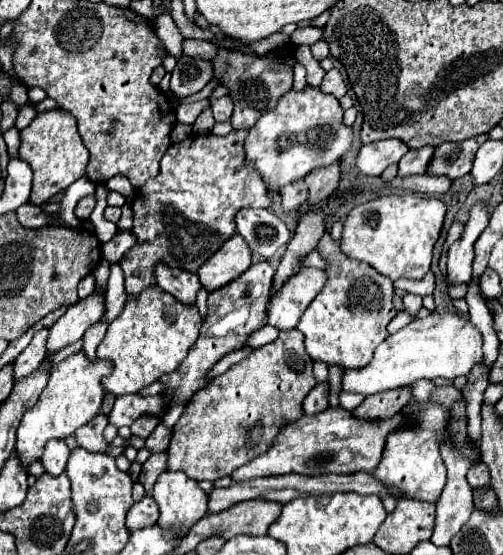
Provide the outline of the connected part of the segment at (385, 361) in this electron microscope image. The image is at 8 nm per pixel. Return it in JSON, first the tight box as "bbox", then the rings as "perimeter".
{"bbox":[341,312,481,396],"perimeter":[[[431,312],[427,318],[413,318],[405,328],[387,336],[385,342],[377,346],[371,362],[365,368],[345,370],[341,390],[371,396],[399,386],[411,386],[421,378],[453,380],[457,376],[465,376],[481,358],[481,332],[465,316]]]}

